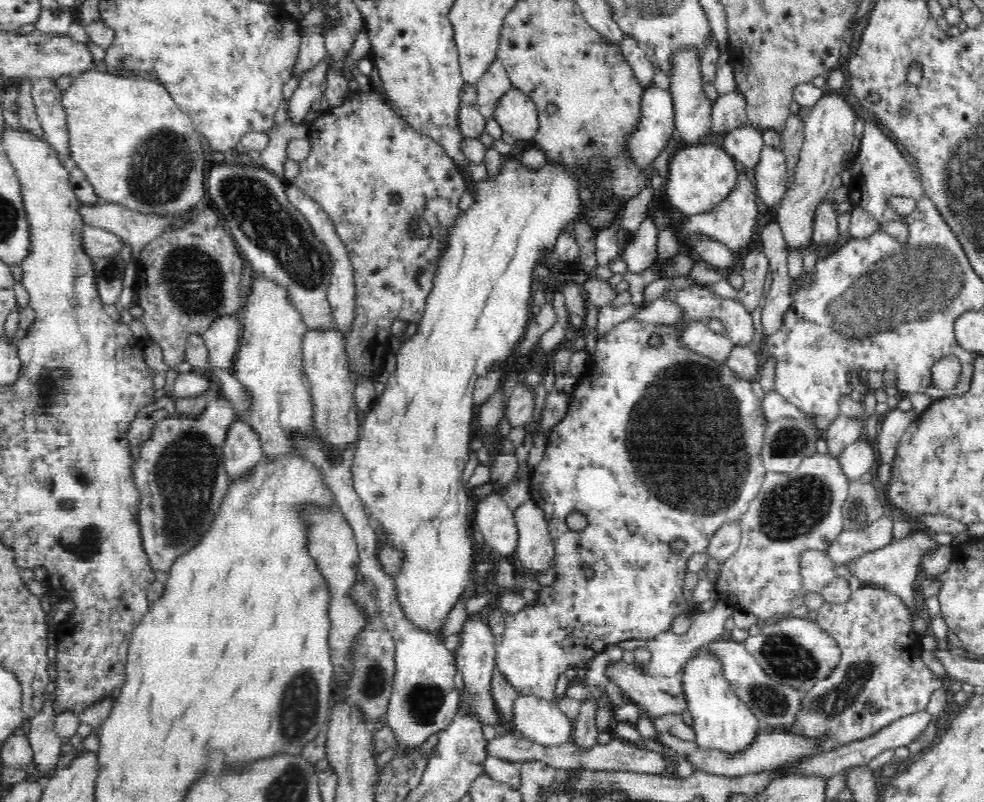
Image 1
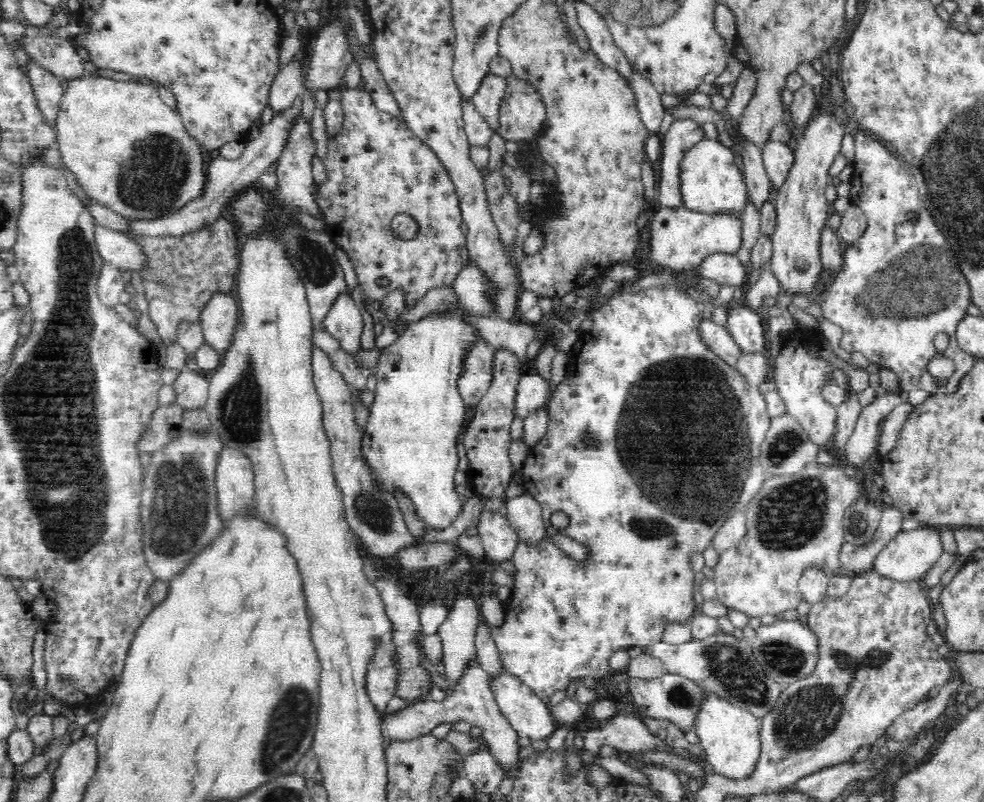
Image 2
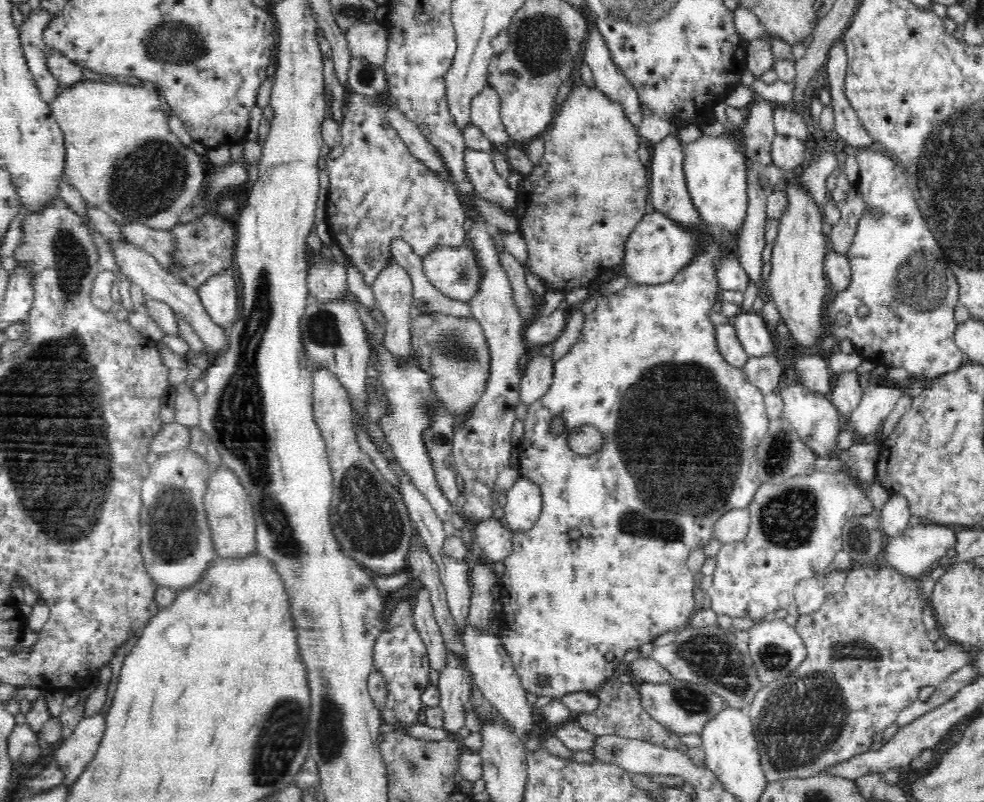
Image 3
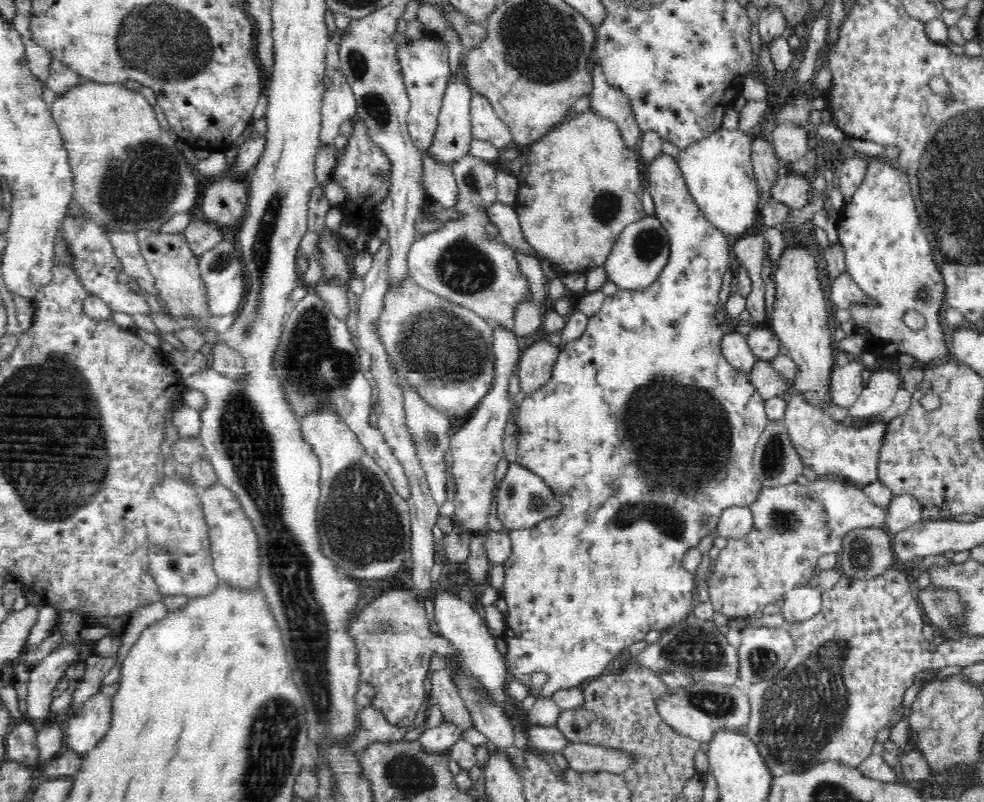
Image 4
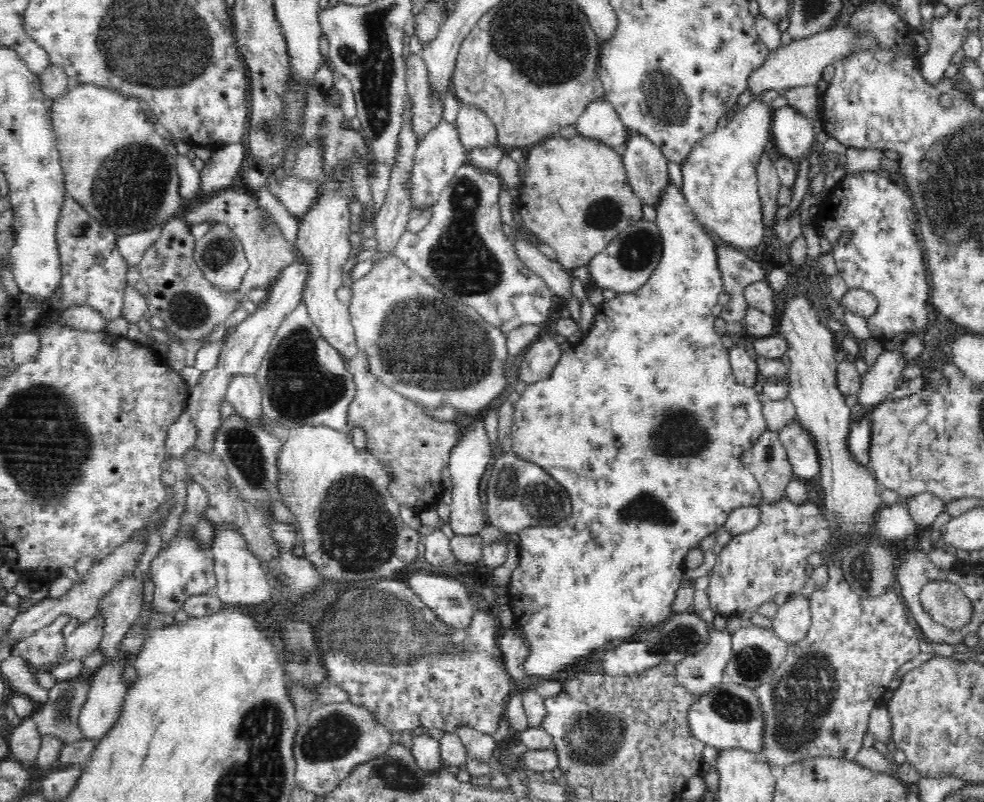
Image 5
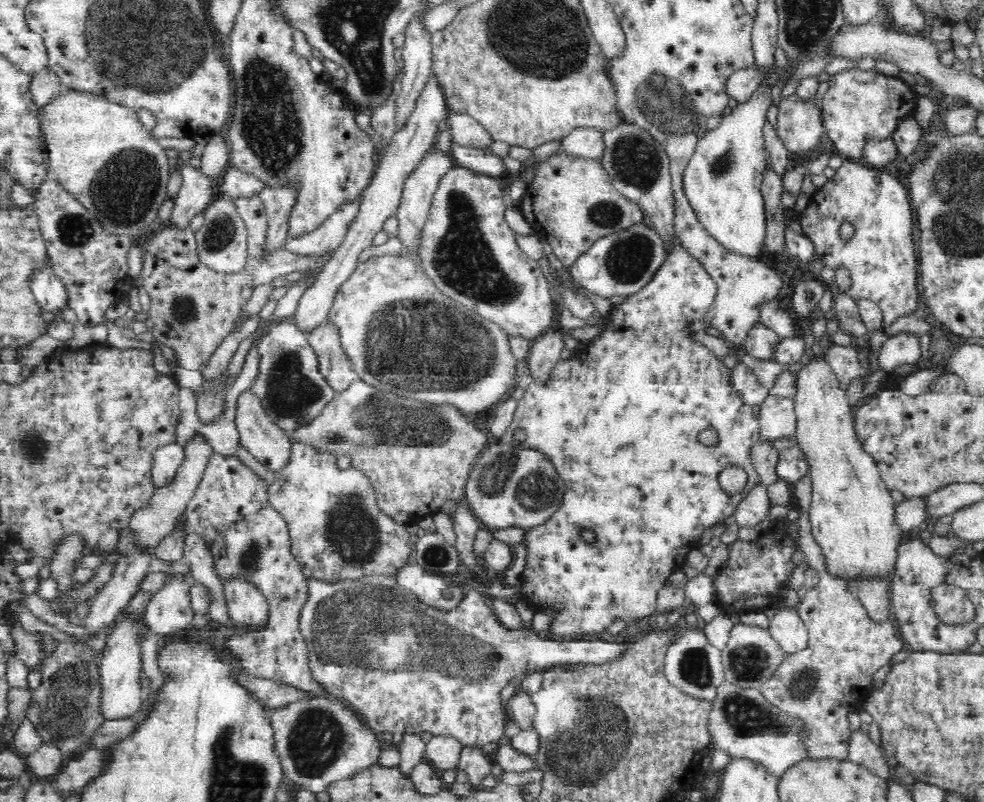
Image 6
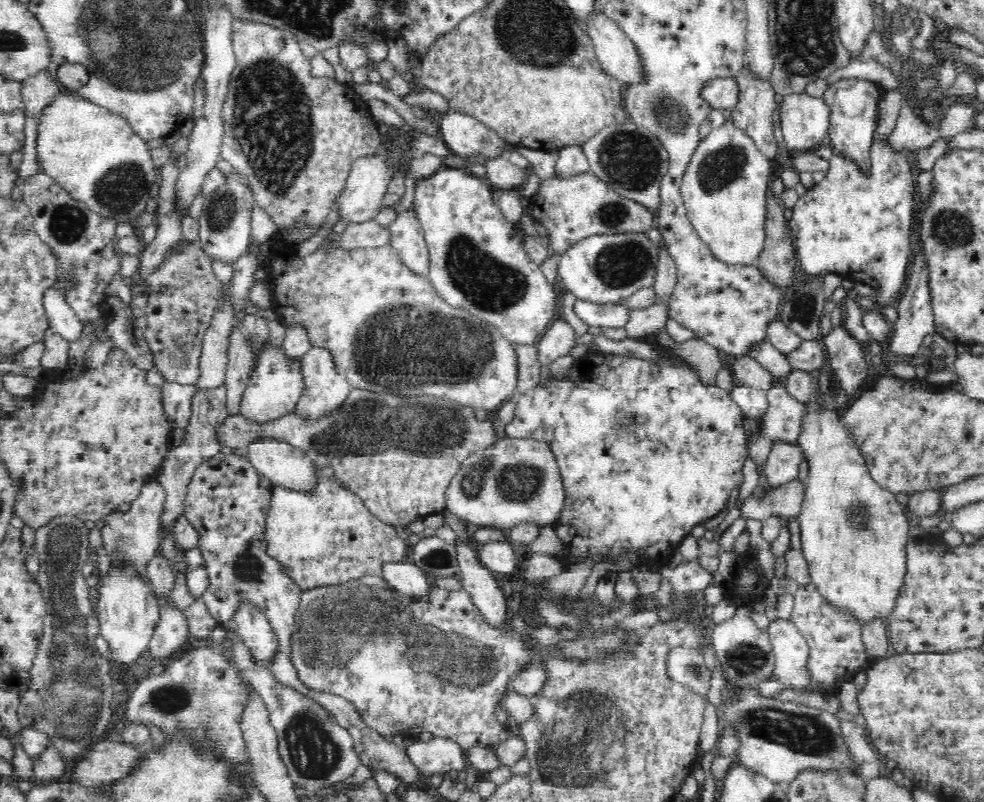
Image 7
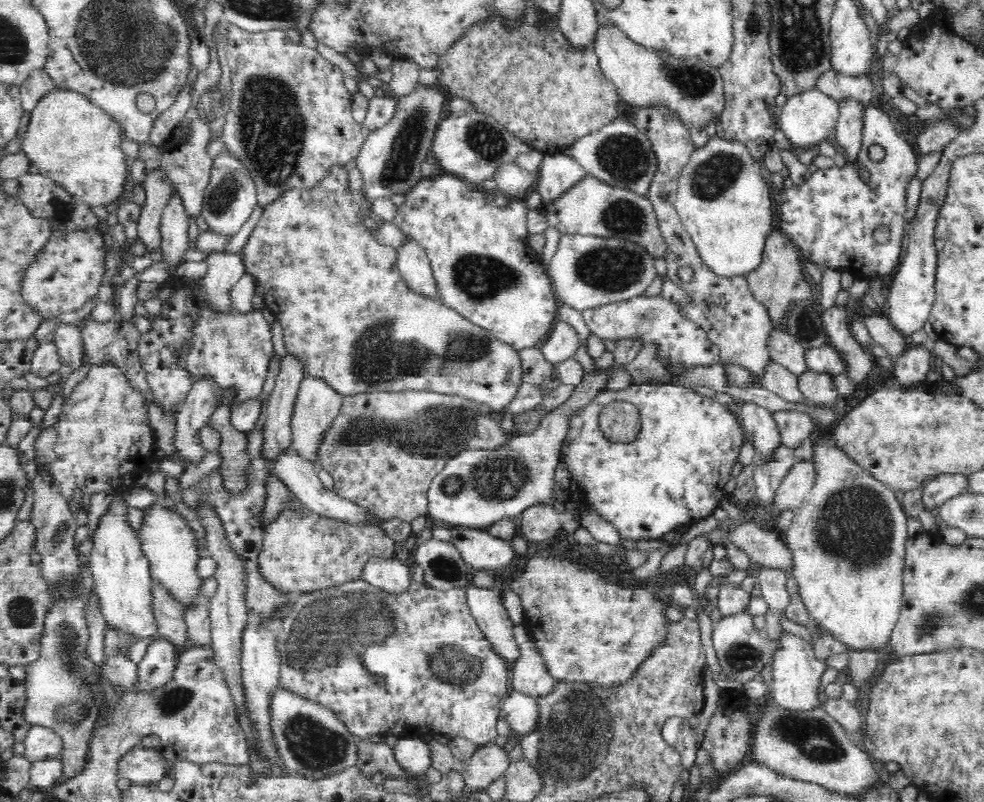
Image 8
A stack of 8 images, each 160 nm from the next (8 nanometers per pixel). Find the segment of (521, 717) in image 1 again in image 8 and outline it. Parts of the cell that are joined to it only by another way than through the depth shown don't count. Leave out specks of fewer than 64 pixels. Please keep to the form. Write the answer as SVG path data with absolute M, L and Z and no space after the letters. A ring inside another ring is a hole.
M370 557L364 564L360 579L364 583L384 593L402 594L406 591L412 578L410 568L400 563L400 560L380 557Z

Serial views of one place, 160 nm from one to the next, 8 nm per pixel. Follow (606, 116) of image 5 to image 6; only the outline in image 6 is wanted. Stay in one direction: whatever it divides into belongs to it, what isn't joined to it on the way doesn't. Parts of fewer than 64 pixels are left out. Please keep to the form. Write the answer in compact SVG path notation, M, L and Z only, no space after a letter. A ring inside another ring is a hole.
M577 129L561 140L560 152L572 159L599 161L604 154L604 132Z

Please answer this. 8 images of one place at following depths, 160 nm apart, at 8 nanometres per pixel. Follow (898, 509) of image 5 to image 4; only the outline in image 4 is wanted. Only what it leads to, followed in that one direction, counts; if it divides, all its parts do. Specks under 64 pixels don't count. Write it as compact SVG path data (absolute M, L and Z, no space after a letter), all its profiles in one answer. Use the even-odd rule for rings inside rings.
M820 477L814 481L808 481L805 484L792 483L788 485L772 487L763 487L760 492L760 496L754 501L754 504L749 506L753 514L753 527L752 530L739 539L727 539L727 544L724 548L720 549L720 552L716 558L716 564L714 564L714 575L709 580L709 593L710 602L713 605L714 612L720 612L724 616L730 618L746 618L754 616L757 611L763 611L763 609L772 604L776 604L777 601L782 599L782 596L790 593L792 590L806 586L814 576L817 575L816 562L821 556L828 554L835 554L840 552L843 548L844 536L852 530L858 529L885 529L886 522L888 522L888 507L882 508L874 504L866 494L862 492L861 486L856 486L849 483L847 479L841 477Z

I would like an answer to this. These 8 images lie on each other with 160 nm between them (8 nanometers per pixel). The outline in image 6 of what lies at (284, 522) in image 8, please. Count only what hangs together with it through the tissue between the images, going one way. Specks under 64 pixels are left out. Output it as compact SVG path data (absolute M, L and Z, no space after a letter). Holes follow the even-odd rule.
M292 444L292 458L290 464L284 466L282 470L270 475L271 481L268 486L269 503L272 508L282 517L286 523L287 533L289 534L290 552L296 561L301 565L301 570L307 581L318 580L321 582L338 582L338 581L356 581L358 578L380 576L380 577L395 577L398 574L400 567L411 563L412 549L410 547L410 533L406 531L406 524L398 524L392 518L382 514L378 506L376 506L374 491L367 481L367 478L359 471L354 469L340 469L337 465L338 457L332 457L330 454L318 452L310 446L302 444Z

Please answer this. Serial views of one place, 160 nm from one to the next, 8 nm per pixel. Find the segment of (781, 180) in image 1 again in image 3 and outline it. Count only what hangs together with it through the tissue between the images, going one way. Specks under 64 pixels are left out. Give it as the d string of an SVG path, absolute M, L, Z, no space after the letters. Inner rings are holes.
M776 134L771 147L773 165L795 173L806 158L806 144L801 137Z

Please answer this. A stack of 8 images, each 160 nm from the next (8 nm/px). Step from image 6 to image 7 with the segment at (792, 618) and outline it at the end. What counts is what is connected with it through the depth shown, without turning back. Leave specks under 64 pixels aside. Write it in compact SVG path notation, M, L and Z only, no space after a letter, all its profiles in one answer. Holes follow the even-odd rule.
M777 618L767 632L775 656L771 677L795 692L818 690L818 683L808 671L809 645L795 624Z

